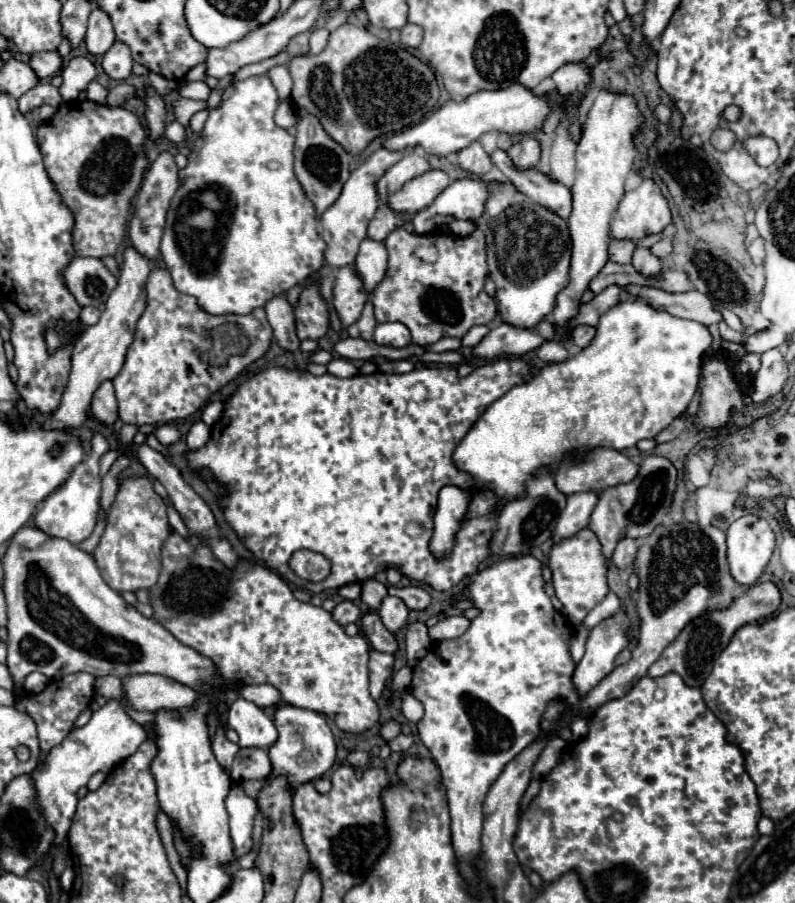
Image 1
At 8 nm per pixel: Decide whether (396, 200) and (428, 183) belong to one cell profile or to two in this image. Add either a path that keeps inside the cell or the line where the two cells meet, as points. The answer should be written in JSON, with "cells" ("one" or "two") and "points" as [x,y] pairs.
{"cells":"one","points":[[415,193]]}

